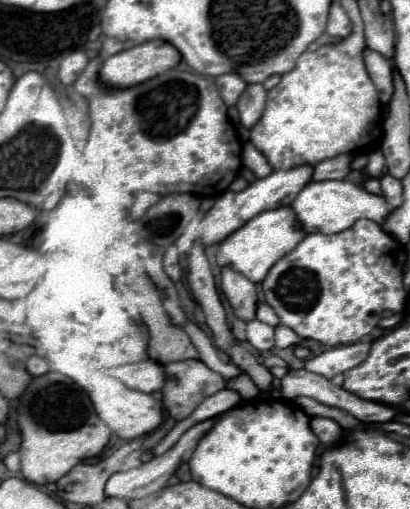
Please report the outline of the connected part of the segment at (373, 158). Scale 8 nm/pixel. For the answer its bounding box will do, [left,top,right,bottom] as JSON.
[363,151,385,177]

